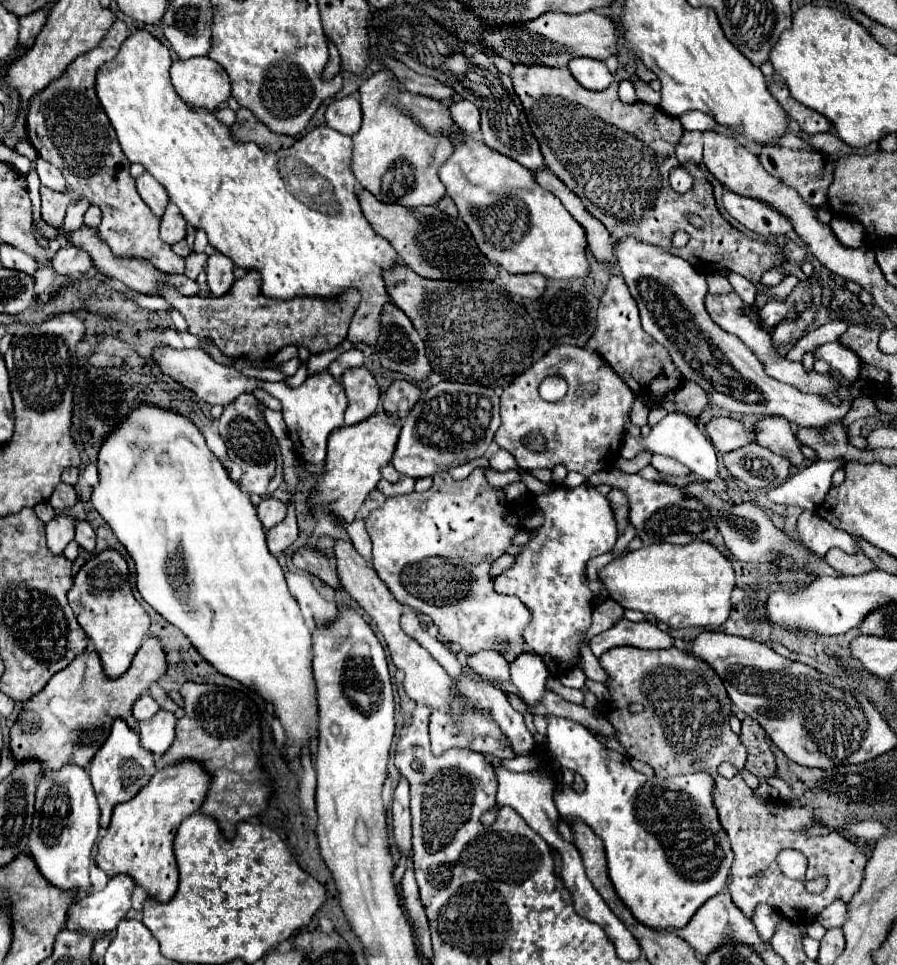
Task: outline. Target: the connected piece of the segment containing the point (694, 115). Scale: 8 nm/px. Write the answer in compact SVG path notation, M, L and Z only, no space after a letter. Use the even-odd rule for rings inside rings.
M687 111L687 113L679 115L677 119L681 121L685 131L691 131L691 129L693 131L707 131L707 129L713 129L717 125L709 115L701 113L701 111Z

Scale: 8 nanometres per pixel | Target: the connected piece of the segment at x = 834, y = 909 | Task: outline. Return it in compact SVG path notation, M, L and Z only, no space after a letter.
M835 901L817 915L817 923L821 923L825 929L833 929L833 927L841 927L845 923L845 917L847 917L847 905Z

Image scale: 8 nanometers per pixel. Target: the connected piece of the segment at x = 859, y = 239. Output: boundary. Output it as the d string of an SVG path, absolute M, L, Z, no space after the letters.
M833 217L829 225L833 227L833 233L837 235L837 239L845 243L845 247L865 245L865 231L863 231L863 225L859 225L857 221L851 221L847 217Z

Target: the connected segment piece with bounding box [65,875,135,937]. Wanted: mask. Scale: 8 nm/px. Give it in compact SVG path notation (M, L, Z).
M117 875L109 879L103 891L93 891L89 897L69 907L67 929L99 937L115 931L117 923L131 909L131 893L135 883L131 877Z

